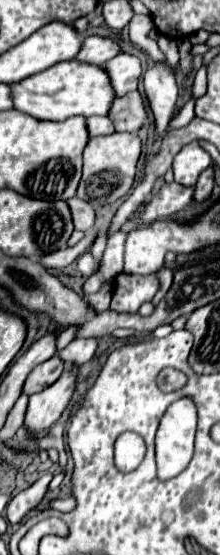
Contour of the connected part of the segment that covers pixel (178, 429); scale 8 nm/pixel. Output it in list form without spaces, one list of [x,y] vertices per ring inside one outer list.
[[[181,398],[169,406],[155,437],[158,478],[175,478],[189,466],[193,458],[195,426],[197,410],[193,410],[193,402],[189,402],[189,398]]]

